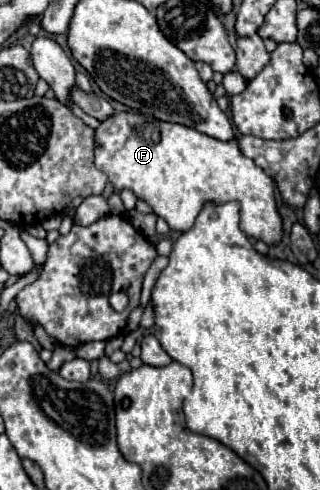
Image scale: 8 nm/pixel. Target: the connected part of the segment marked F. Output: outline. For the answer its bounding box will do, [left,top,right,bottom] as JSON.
[96,113,284,245]

